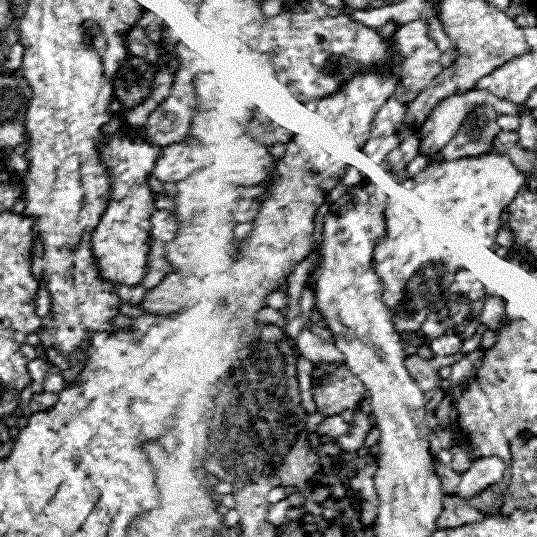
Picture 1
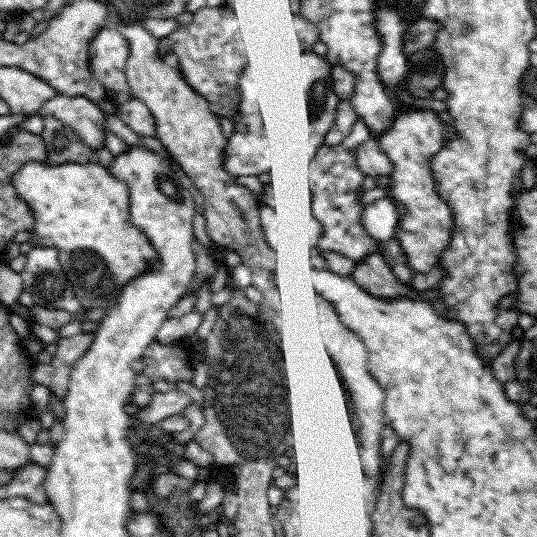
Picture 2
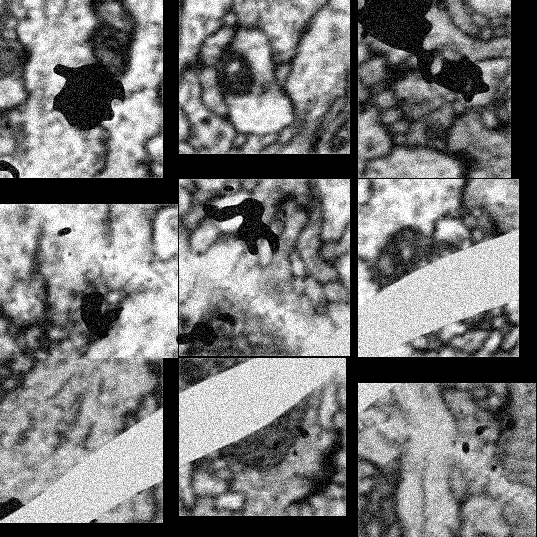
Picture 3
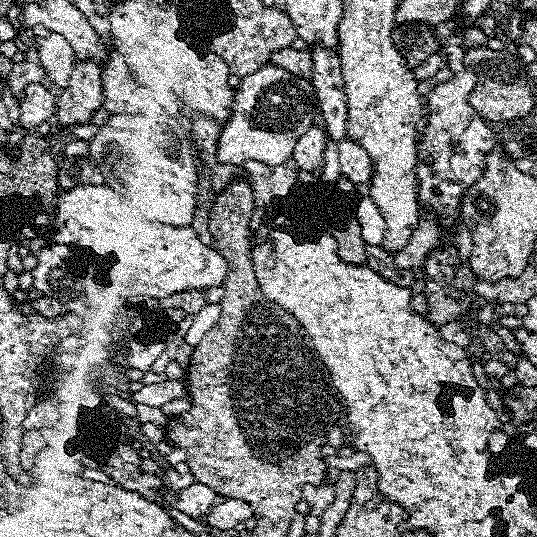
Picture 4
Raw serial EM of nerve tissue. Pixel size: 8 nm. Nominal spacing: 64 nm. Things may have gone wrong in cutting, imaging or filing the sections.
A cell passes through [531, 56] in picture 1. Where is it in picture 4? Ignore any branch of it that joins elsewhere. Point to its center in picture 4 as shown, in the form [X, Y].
[38, 105]

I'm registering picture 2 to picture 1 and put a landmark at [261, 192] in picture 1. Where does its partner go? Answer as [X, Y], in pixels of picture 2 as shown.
[250, 175]

